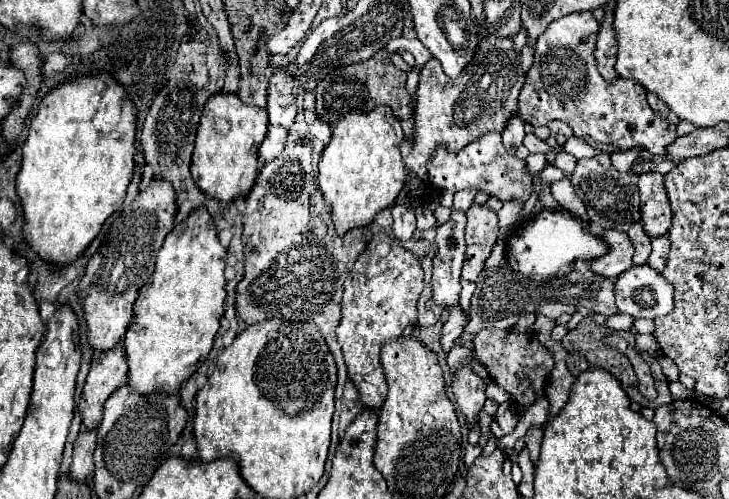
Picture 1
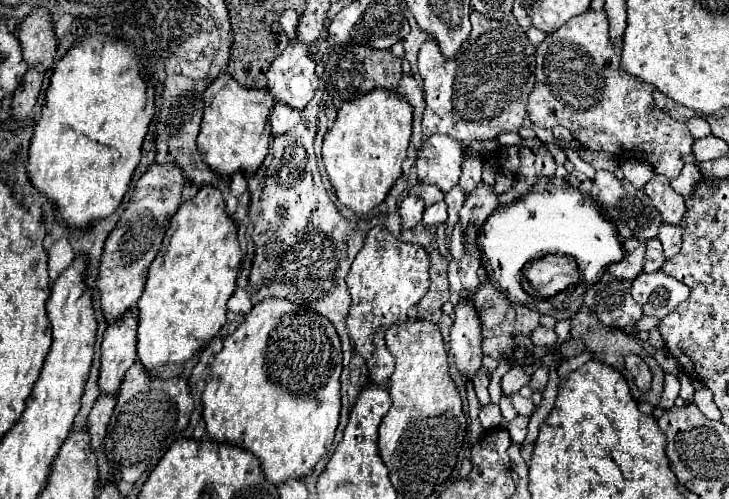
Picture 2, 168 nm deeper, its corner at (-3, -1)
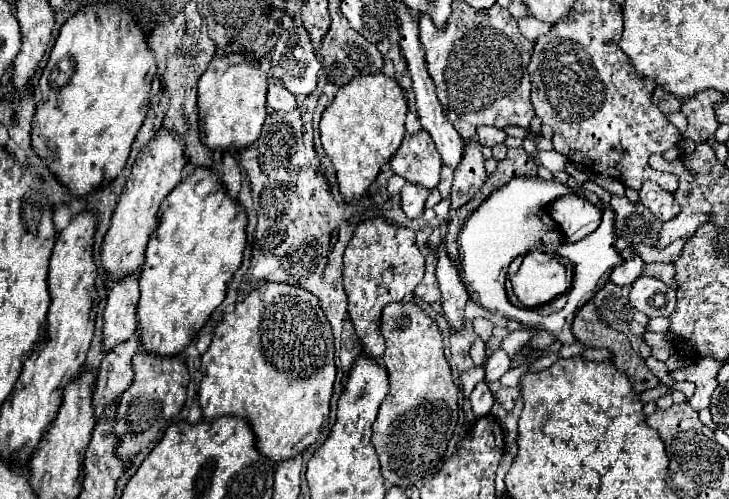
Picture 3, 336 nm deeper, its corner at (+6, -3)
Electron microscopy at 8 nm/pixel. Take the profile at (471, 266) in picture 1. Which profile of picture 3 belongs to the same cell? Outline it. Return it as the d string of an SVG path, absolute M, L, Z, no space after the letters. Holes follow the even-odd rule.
M465 140L463 160L459 162L459 168L455 168L455 180L451 186L451 210L457 210L465 202L469 202L487 180L483 166L485 158L481 150L483 146L477 140Z

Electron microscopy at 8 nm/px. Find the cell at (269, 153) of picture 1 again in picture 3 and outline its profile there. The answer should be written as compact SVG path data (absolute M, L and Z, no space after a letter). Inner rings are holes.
M269 78L269 94L267 94L267 106L269 110L293 110L295 108L295 96L279 84L279 80Z

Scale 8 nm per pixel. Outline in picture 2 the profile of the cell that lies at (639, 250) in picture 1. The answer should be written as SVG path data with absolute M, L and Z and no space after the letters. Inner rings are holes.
M658 238L646 240L646 264L644 264L644 272L656 272L656 270L660 270L662 264L664 264L664 256L662 256L660 240Z

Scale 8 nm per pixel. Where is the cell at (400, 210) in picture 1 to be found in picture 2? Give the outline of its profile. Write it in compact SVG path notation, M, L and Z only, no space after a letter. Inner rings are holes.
M406 196L398 208L402 218L402 230L412 230L420 224L424 214L424 202L416 196Z

